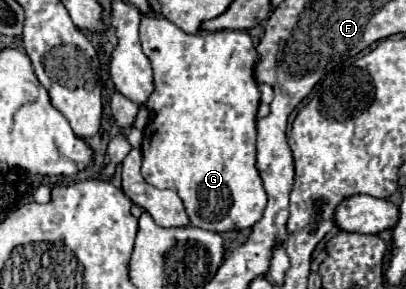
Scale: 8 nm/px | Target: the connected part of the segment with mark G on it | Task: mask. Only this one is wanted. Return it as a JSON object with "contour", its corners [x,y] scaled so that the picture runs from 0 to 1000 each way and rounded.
{"contour":[[[369,55],[369,62],[350,62],[345,83],[345,145],[350,145],[350,173],[355,187],[369,201],[374,235],[379,235],[379,284],[384,284],[384,311],[374,318],[374,332],[365,339],[360,367],[374,381],[374,422],[360,436],[355,450],[355,491],[350,491],[350,609],[365,637],[384,644],[384,651],[414,651],[429,657],[453,713],[458,713],[458,740],[468,754],[468,775],[498,796],[522,796],[522,803],[562,803],[562,796],[606,796],[621,789],[650,734],[655,713],[655,664],[645,644],[645,616],[640,595],[631,581],[631,394],[635,394],[635,367],[640,367],[640,311],[635,291],[626,277],[626,235],[631,215],[640,208],[621,131],[611,125],[611,111],[601,104],[542,104],[542,111],[483,111],[483,118],[458,118],[453,104],[443,104],[433,83],[424,83],[409,62],[394,55]]]}

